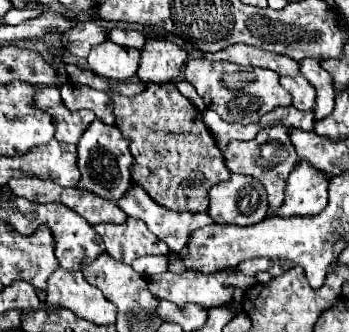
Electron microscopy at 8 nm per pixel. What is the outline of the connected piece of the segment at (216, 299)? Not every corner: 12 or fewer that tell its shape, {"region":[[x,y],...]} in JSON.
{"region":[[255,258],[237,272],[157,274],[151,294],[207,308],[233,300],[233,288],[253,286],[259,270],[279,276],[293,262]]}

